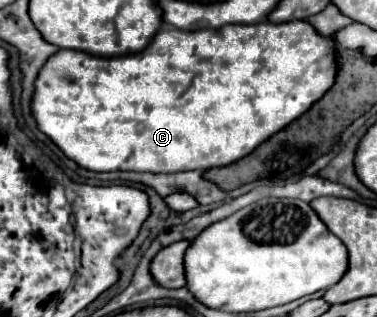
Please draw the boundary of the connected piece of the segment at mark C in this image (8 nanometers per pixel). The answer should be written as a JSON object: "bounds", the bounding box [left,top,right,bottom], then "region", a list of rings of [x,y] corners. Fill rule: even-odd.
{"bounds":[33,21,339,173],"region":[[[287,21],[287,23],[255,23],[255,25],[223,25],[219,29],[201,29],[201,31],[179,31],[179,29],[161,29],[151,45],[141,53],[123,55],[123,57],[95,57],[83,51],[61,49],[55,53],[45,67],[41,69],[35,81],[33,95],[33,115],[39,129],[49,135],[63,153],[89,171],[149,171],[149,173],[175,173],[191,169],[211,169],[231,165],[237,159],[249,155],[259,143],[267,141],[277,131],[285,129],[291,121],[299,119],[313,103],[317,103],[335,83],[339,65],[337,65],[337,45],[331,37],[323,37],[307,21]]]}

